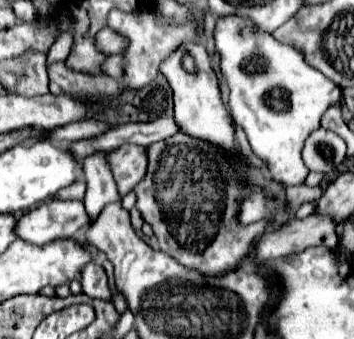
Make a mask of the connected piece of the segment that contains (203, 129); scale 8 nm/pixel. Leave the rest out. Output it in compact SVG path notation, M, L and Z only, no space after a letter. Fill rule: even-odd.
M186 43L180 45L176 51L172 51L160 65L160 73L168 79L170 89L174 93L174 117L180 123L180 131L210 141L218 147L224 147L224 151L228 153L236 153L236 137L234 137L234 127L230 123L226 105L222 101L220 89L218 89L218 77L210 67L210 57L204 49L202 43ZM184 55L192 55L196 61L196 71L188 73L182 67L182 57Z

